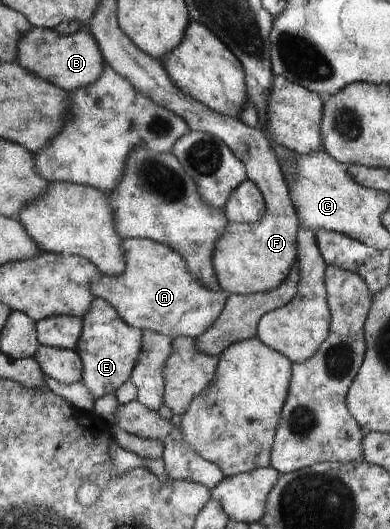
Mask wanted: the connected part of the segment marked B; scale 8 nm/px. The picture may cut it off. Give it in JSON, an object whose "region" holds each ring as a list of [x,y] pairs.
{"region":[[[32,28],[20,40],[16,62],[32,73],[68,91],[78,91],[94,85],[105,70],[104,55],[90,30],[80,29],[72,35],[58,35],[52,29]]]}

